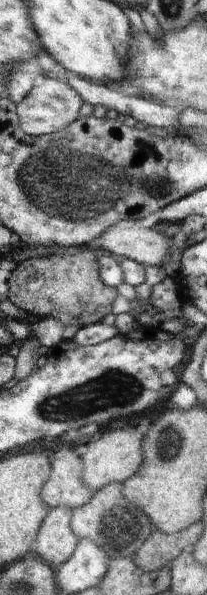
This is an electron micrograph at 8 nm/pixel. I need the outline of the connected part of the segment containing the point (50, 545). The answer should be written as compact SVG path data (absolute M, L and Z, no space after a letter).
M65 505L55 507L47 513L37 533L32 555L49 561L55 567L65 563L73 555L80 540L69 527L71 517L73 509Z

